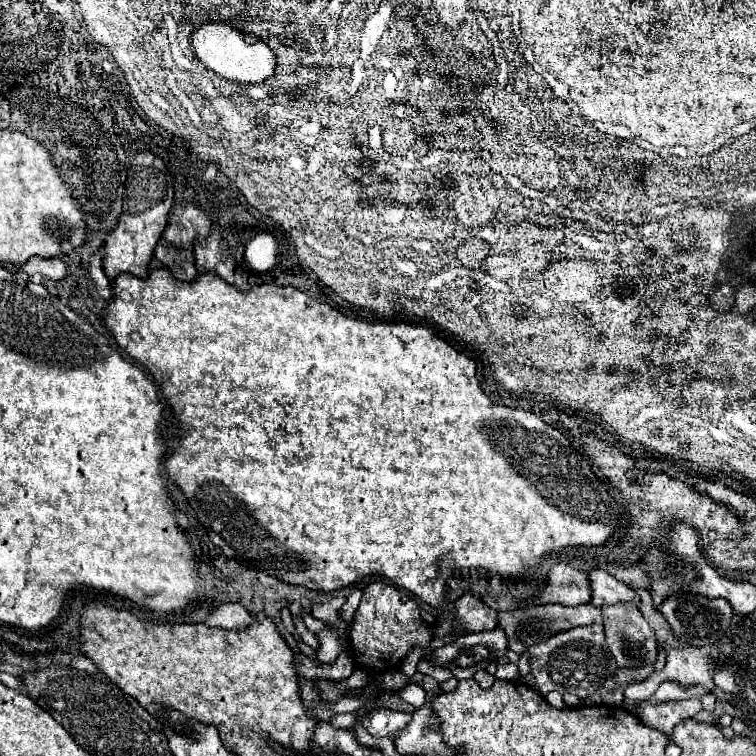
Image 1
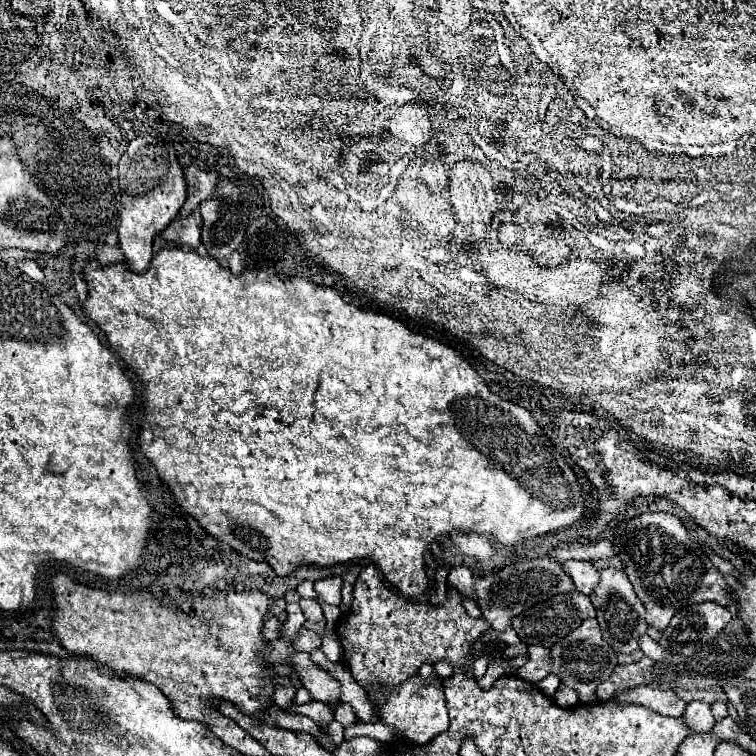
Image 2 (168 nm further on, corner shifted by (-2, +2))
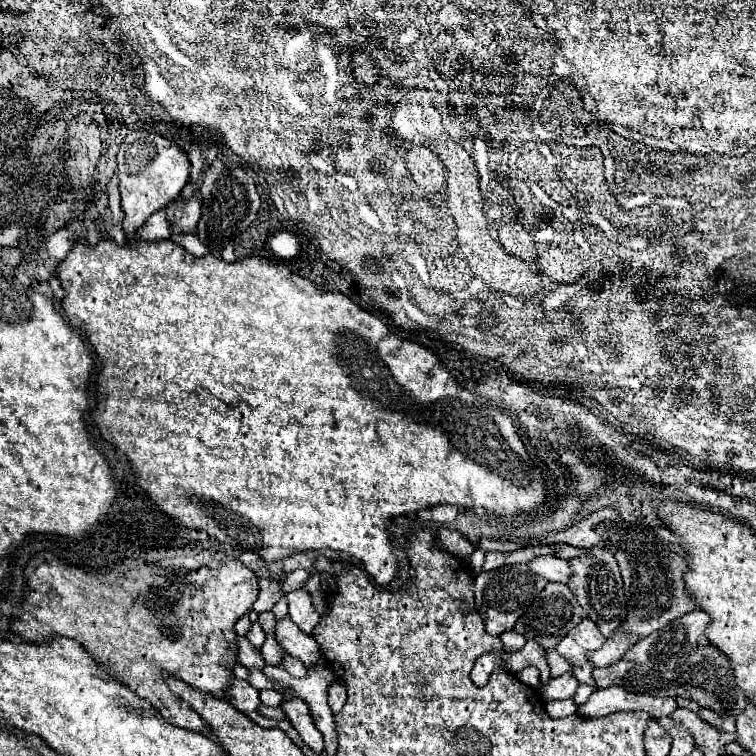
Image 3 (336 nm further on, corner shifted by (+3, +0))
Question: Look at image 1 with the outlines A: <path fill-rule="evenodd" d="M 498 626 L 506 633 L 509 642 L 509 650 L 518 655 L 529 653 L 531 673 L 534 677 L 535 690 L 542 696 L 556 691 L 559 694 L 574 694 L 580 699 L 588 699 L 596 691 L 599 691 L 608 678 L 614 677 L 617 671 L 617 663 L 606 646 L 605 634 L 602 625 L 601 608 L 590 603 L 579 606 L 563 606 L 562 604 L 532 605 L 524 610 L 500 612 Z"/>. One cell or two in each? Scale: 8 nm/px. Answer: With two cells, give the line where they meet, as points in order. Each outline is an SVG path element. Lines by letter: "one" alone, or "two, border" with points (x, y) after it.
A: two, border (601, 625), (599, 623), (591, 623), (565, 629), (535, 643), (527, 651)

